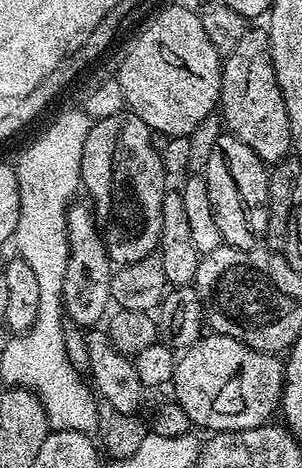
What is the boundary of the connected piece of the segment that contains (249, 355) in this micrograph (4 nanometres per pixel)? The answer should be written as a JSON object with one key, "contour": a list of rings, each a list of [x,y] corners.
{"contour":[[[204,335],[175,361],[174,403],[189,414],[192,425],[216,432],[253,430],[268,423],[283,402],[284,361],[270,352],[258,352],[237,338]]]}

